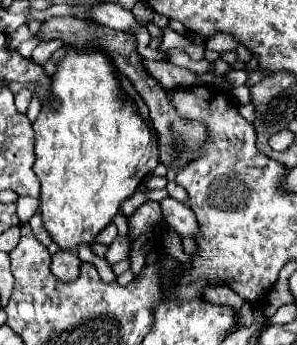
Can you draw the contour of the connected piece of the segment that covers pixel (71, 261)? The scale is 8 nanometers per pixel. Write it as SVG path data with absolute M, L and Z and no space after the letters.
M57 252L51 262L51 272L61 282L73 282L75 276L79 276L81 272L81 260L73 252Z

